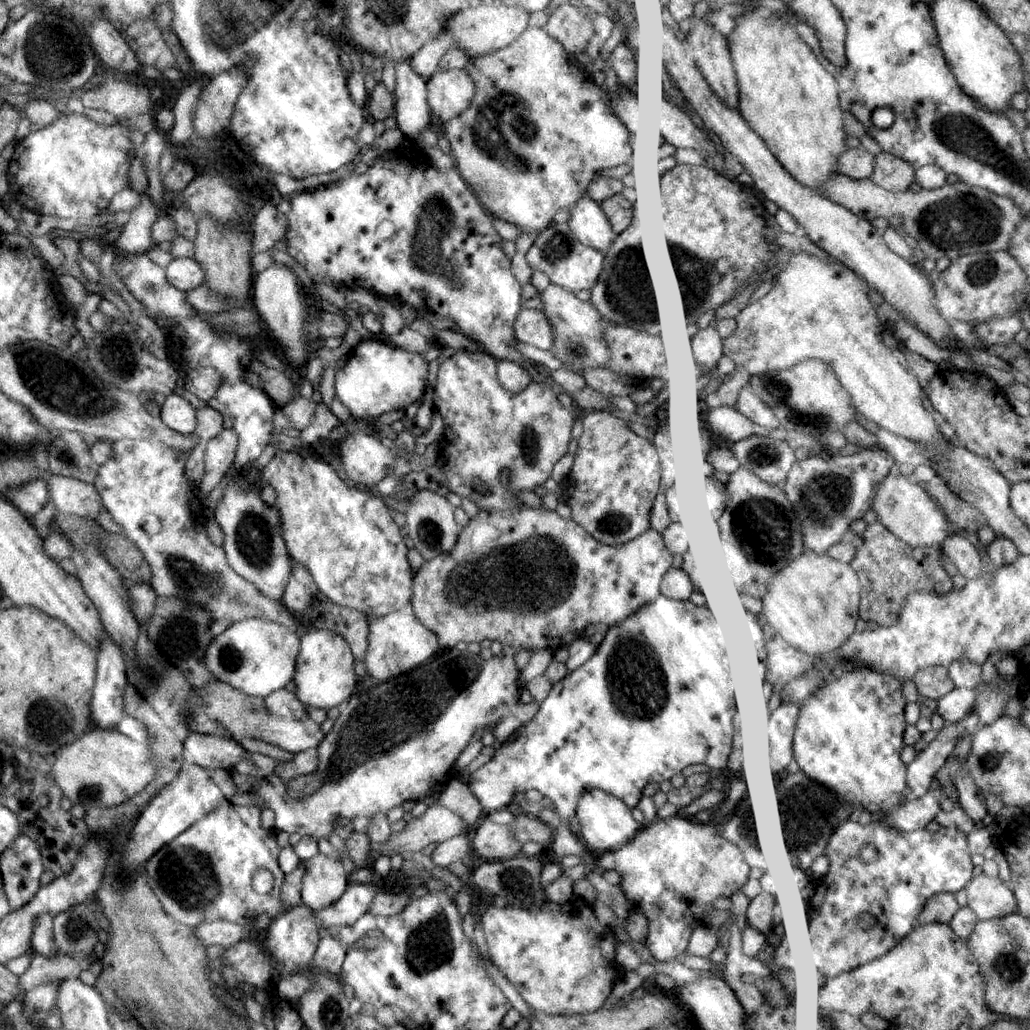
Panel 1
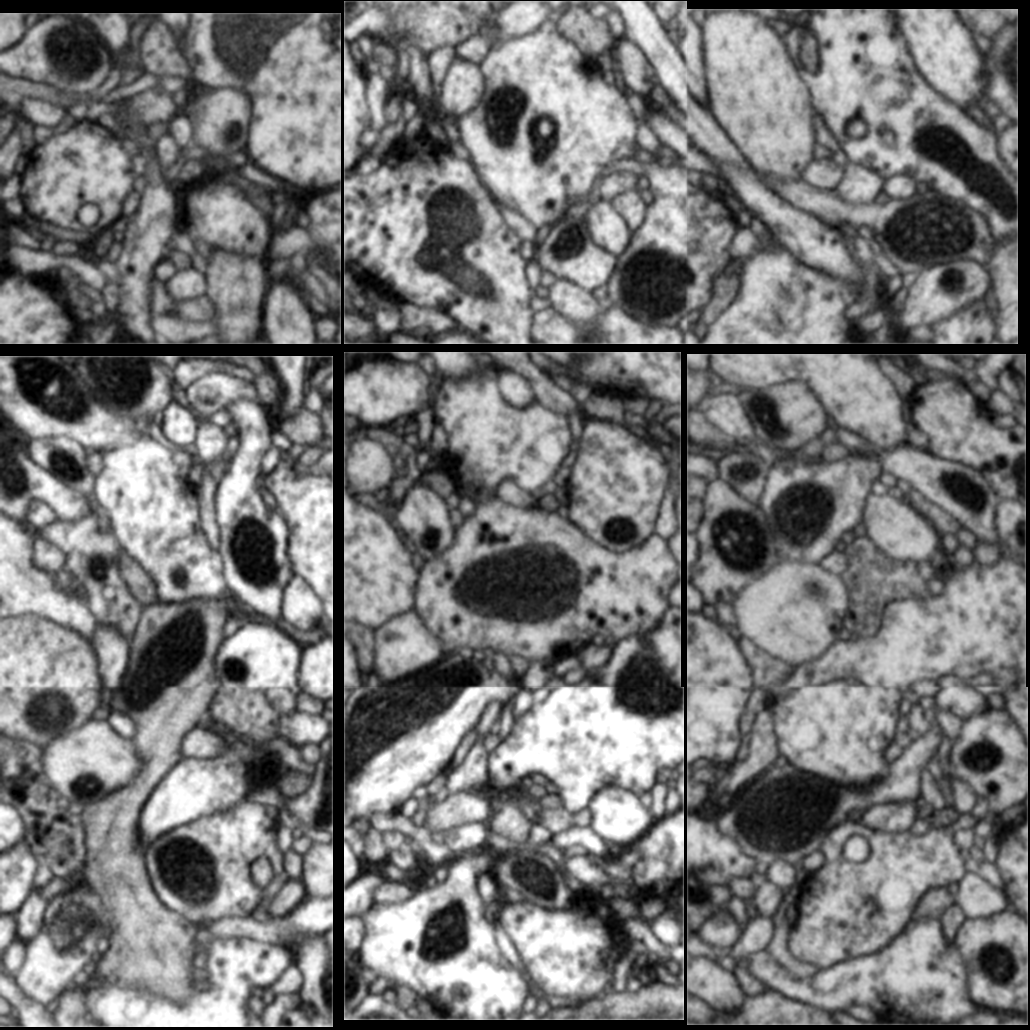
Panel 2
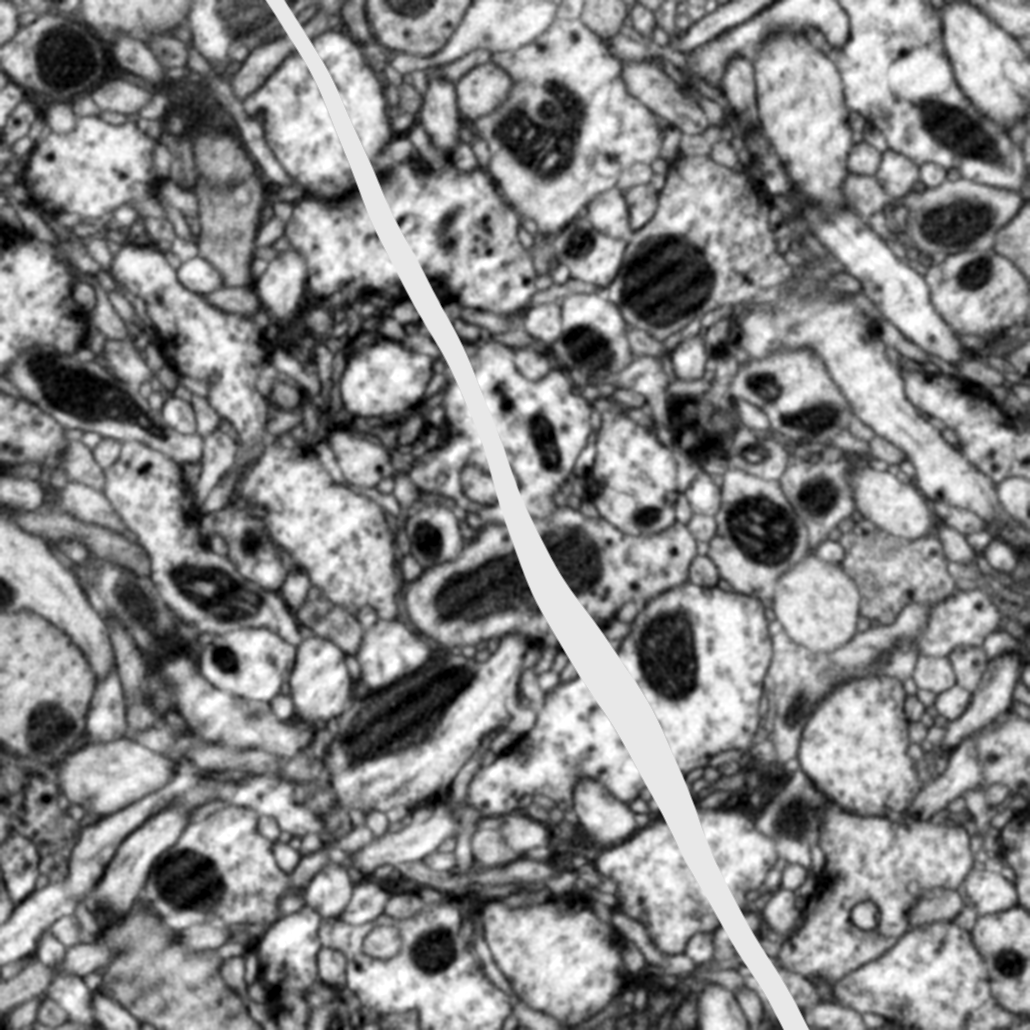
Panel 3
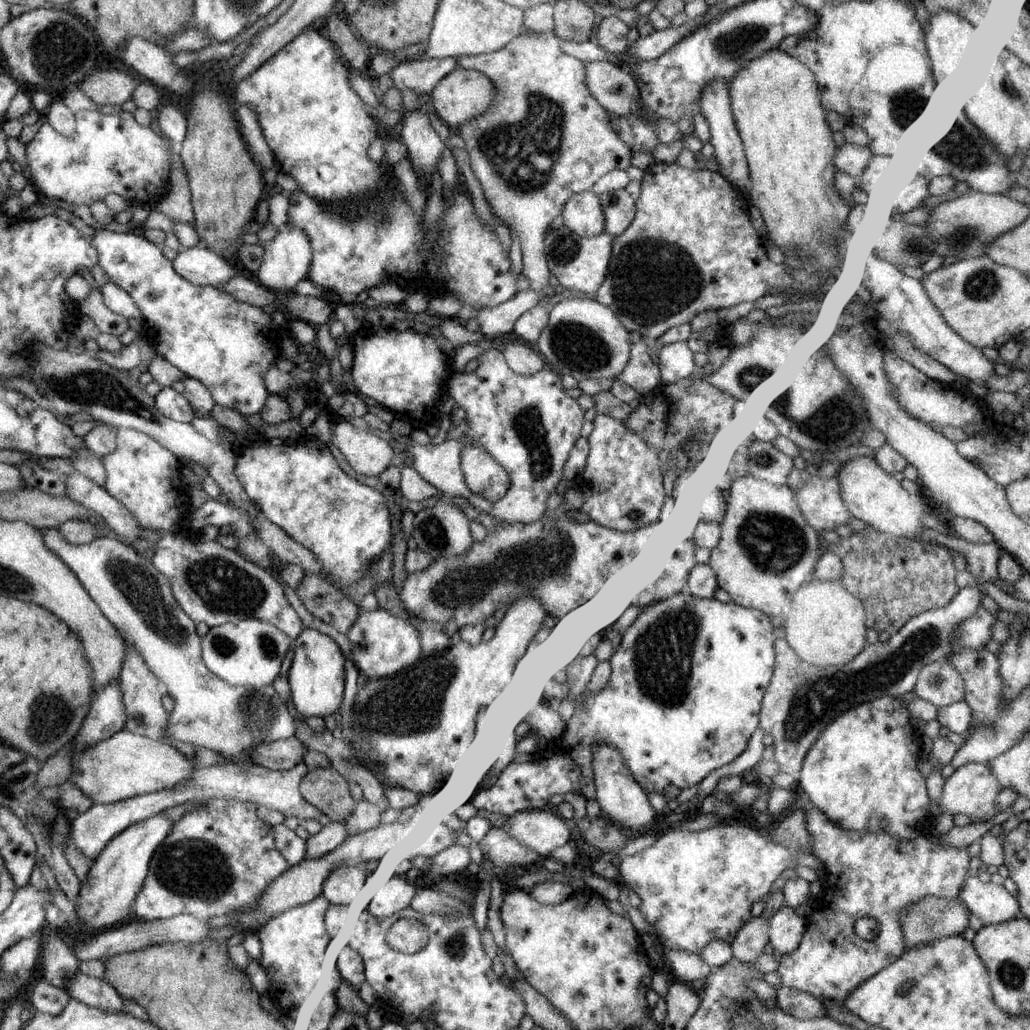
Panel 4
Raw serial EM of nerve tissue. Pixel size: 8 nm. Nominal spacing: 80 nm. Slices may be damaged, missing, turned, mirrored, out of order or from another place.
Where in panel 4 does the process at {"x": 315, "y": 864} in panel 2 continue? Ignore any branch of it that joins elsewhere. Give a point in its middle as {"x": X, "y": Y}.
{"x": 344, "y": 887}

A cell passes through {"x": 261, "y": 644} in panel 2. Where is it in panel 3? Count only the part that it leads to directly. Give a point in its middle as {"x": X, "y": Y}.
{"x": 255, "y": 664}

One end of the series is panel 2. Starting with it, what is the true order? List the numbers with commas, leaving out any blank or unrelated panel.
2, 1, 3, 4

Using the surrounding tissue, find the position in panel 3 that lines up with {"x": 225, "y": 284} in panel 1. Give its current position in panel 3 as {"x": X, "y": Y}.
{"x": 231, "y": 285}

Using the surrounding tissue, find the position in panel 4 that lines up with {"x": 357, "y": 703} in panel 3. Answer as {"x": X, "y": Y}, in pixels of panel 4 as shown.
{"x": 358, "y": 689}

